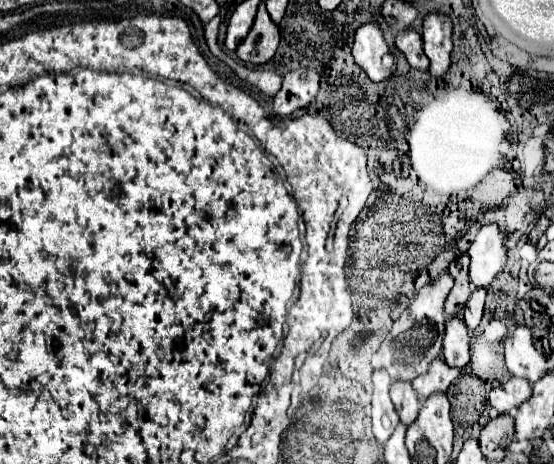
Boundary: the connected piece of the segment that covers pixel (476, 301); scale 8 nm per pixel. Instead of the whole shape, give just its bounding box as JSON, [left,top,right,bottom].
[465,288,485,328]

